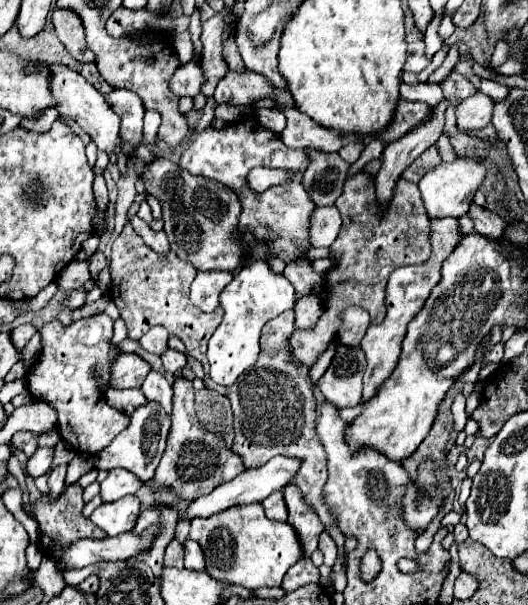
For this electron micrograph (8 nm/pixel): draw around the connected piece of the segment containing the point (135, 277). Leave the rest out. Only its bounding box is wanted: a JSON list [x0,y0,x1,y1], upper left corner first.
[111,225,223,373]

